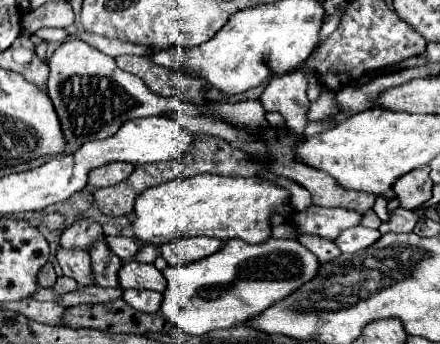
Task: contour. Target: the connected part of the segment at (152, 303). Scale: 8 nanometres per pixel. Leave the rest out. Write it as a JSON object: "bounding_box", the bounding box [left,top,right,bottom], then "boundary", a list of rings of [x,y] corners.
{"bounding_box":[123,290,161,312],"boundary":[[[125,290],[123,300],[139,312],[157,312],[161,306],[161,294],[151,290]]]}

